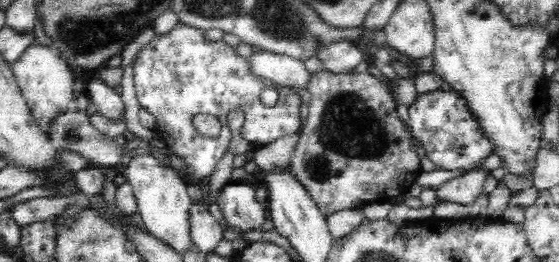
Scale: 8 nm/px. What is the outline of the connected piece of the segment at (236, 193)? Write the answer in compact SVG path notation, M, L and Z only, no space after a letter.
M239 181L238 183L227 184L217 195L217 201L223 216L230 227L238 227L241 233L245 233L250 237L265 235L263 224L268 217L267 204L261 204L255 196L256 189Z

